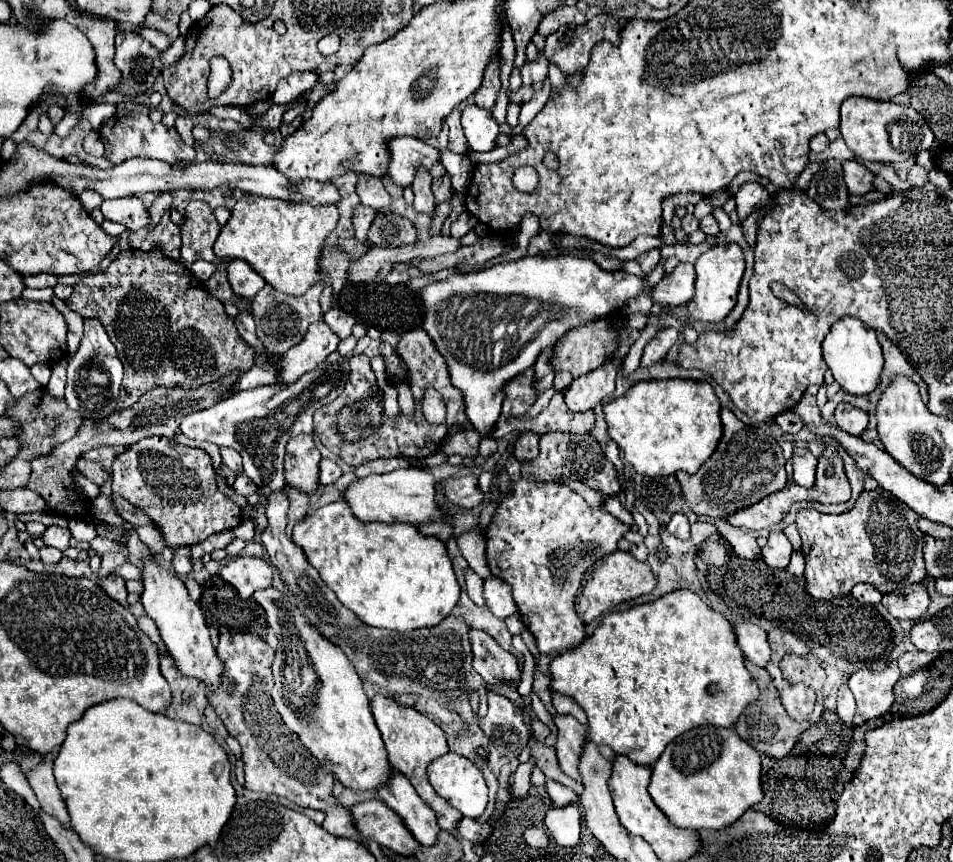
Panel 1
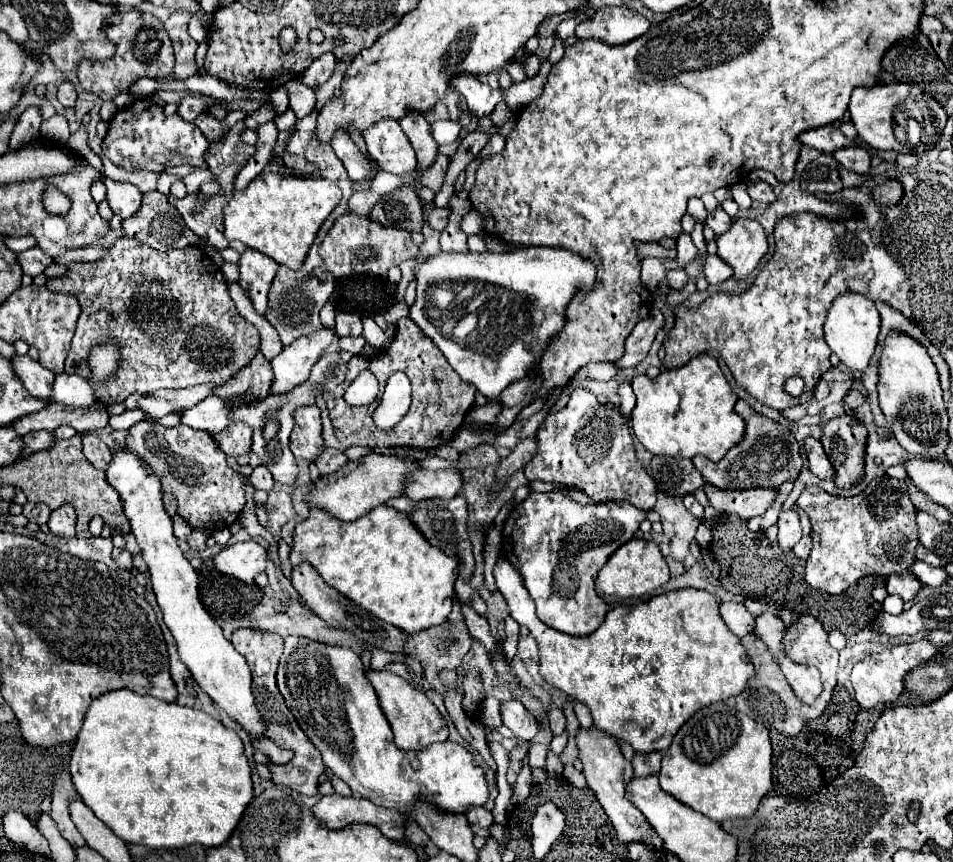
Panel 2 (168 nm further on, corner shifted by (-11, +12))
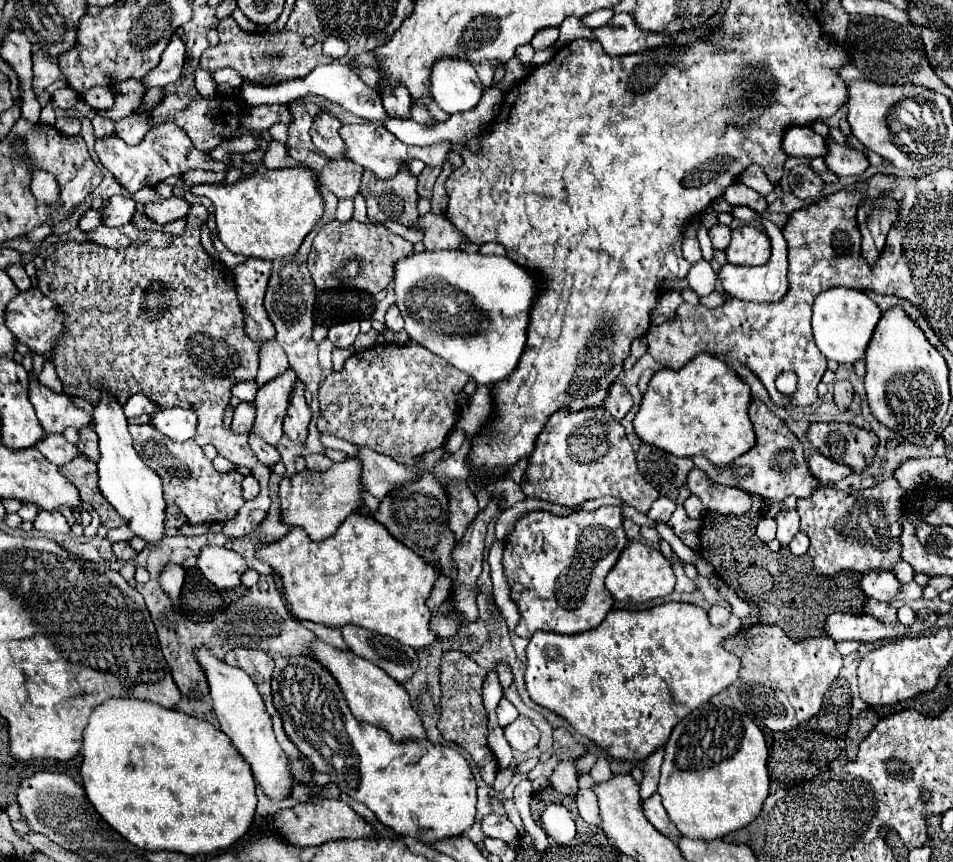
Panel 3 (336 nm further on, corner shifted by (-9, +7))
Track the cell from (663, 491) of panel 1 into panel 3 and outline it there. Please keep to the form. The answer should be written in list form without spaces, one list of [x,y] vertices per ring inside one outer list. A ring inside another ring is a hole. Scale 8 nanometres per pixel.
[[[647,443],[641,445],[635,457],[645,481],[661,495],[675,495],[687,483],[687,475],[693,469],[691,459],[673,457],[657,447],[649,447]]]

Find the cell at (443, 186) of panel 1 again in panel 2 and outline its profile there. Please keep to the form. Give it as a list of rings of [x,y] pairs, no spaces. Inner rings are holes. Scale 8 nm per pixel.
[[[437,154],[435,162],[427,170],[421,172],[421,184],[437,192],[445,180],[445,172],[447,172],[447,156]]]

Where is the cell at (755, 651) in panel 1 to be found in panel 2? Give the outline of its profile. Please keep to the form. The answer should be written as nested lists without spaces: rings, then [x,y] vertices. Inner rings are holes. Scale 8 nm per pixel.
[[[723,602],[723,604],[719,604],[719,614],[721,614],[723,622],[729,626],[729,630],[731,630],[733,634],[737,634],[739,638],[751,634],[753,628],[755,628],[753,614],[749,614],[743,604]]]

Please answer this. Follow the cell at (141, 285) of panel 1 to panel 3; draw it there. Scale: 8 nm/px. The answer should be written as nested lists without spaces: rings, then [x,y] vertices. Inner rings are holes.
[[[193,205],[187,215],[187,231],[175,237],[173,247],[153,251],[143,243],[129,245],[125,249],[109,249],[97,243],[75,243],[59,241],[55,253],[45,261],[45,267],[37,271],[37,289],[55,301],[65,311],[67,333],[55,347],[55,367],[63,381],[65,393],[85,395],[91,405],[97,405],[103,389],[111,391],[119,405],[123,405],[131,395],[147,395],[159,411],[173,407],[193,405],[199,415],[199,431],[195,441],[199,447],[211,443],[221,457],[249,467],[253,477],[258,479],[261,493],[257,499],[247,501],[245,507],[229,523],[223,523],[223,533],[227,537],[243,537],[249,529],[265,519],[271,505],[269,499],[269,478],[271,471],[263,467],[255,455],[249,451],[247,435],[233,435],[223,427],[223,415],[231,399],[231,387],[239,381],[253,379],[259,369],[257,343],[249,339],[243,323],[243,311],[237,303],[233,273],[223,261],[215,261],[205,253],[199,241],[199,227],[207,221],[207,209],[203,205]]]

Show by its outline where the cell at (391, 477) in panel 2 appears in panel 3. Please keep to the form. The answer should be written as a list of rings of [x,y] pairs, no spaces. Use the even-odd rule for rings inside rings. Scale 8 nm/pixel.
[[[347,457],[341,463],[333,463],[329,471],[301,471],[293,477],[285,477],[279,485],[281,513],[289,525],[301,525],[313,541],[321,541],[333,535],[339,525],[363,505],[363,483],[361,483],[361,461]]]

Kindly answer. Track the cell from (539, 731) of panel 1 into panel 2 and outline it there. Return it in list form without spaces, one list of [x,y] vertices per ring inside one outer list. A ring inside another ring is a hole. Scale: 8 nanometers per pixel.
[[[553,706],[549,710],[549,722],[551,722],[553,736],[559,736],[559,734],[565,732],[565,716],[563,716],[563,712],[557,706]]]

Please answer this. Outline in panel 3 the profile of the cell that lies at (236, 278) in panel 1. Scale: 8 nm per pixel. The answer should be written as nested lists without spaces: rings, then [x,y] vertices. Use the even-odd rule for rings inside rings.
[[[247,259],[233,269],[233,275],[239,305],[245,315],[245,329],[249,337],[261,345],[265,339],[275,337],[273,323],[269,323],[267,311],[263,307],[263,297],[271,277],[271,261]]]

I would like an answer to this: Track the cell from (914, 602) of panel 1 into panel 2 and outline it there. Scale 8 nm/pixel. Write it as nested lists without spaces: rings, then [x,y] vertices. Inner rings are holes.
[[[907,572],[907,574],[891,574],[885,580],[885,590],[891,596],[899,596],[905,602],[913,600],[917,596],[919,588],[921,588],[921,584],[919,584],[917,578],[913,578],[911,572]]]

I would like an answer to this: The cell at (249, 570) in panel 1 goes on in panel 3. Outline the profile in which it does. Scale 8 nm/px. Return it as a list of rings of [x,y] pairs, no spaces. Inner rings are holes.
[[[207,545],[197,557],[197,569],[217,587],[233,589],[241,585],[241,575],[247,571],[247,561],[233,549]]]

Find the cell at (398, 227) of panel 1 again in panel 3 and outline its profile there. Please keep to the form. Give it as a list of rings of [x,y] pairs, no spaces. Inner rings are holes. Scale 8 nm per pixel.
[[[407,165],[401,167],[399,175],[393,179],[377,179],[369,171],[363,173],[361,195],[367,199],[369,221],[387,223],[395,221],[401,225],[415,225],[419,221],[415,191],[417,179],[407,171]]]

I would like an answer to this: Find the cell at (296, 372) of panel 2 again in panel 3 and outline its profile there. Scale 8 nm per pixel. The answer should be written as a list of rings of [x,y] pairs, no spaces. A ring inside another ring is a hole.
[[[287,369],[283,375],[271,379],[257,391],[257,417],[253,429],[257,435],[261,435],[269,445],[275,445],[283,431],[283,419],[289,407],[289,397],[293,393],[293,387],[297,383],[297,373],[293,369]]]

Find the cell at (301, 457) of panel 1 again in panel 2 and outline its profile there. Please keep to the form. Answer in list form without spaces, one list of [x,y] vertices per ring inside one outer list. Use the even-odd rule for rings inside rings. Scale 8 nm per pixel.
[[[315,404],[295,410],[295,430],[291,432],[291,452],[295,458],[313,462],[323,452],[321,414]]]

